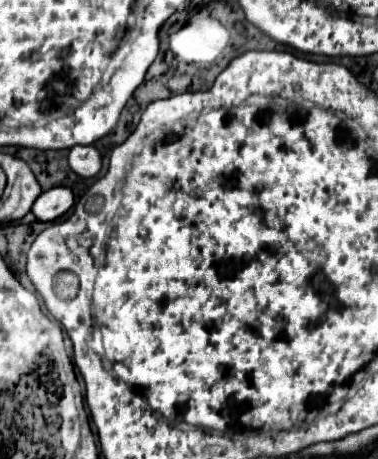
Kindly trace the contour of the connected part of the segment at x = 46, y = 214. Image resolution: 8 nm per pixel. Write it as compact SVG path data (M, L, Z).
M57 186L51 188L47 192L43 192L35 204L33 204L33 214L37 216L37 220L41 222L53 222L59 216L63 216L75 202L75 196L71 192L71 188L65 186Z

